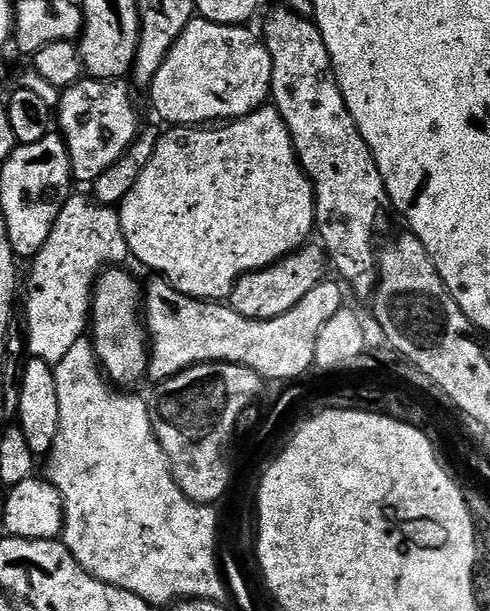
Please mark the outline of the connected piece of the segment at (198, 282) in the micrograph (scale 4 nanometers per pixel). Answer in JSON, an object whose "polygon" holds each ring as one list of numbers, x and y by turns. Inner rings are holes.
{"polygon":[[262,106,239,120,228,121,224,126,170,127,162,135,159,146,155,146,155,154,151,154,151,162,147,162,147,170,143,170,143,174,139,174,139,182,135,182,135,186,131,186,131,194,127,194,127,198,121,201,119,211,123,238,126,239,129,255,133,260,137,259,139,263,146,264,153,274,160,274,162,277,168,278,183,294,214,302,228,301,229,295,233,293,233,287,237,285,237,281,242,276,278,264,280,260,284,260,297,249,310,243,312,236,309,235,314,235,315,232,313,184,301,169,289,127,285,125,281,111,275,106]]}

